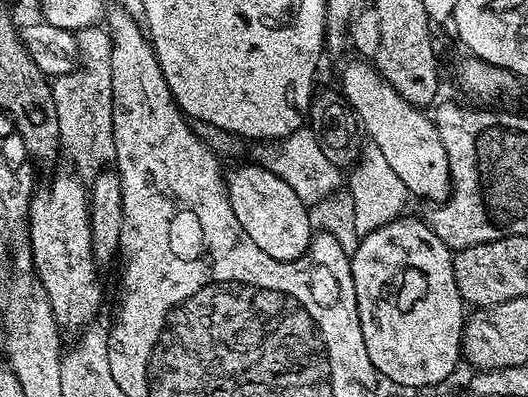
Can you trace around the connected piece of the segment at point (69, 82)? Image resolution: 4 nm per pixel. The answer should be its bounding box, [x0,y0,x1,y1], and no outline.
[52,26,114,178]

